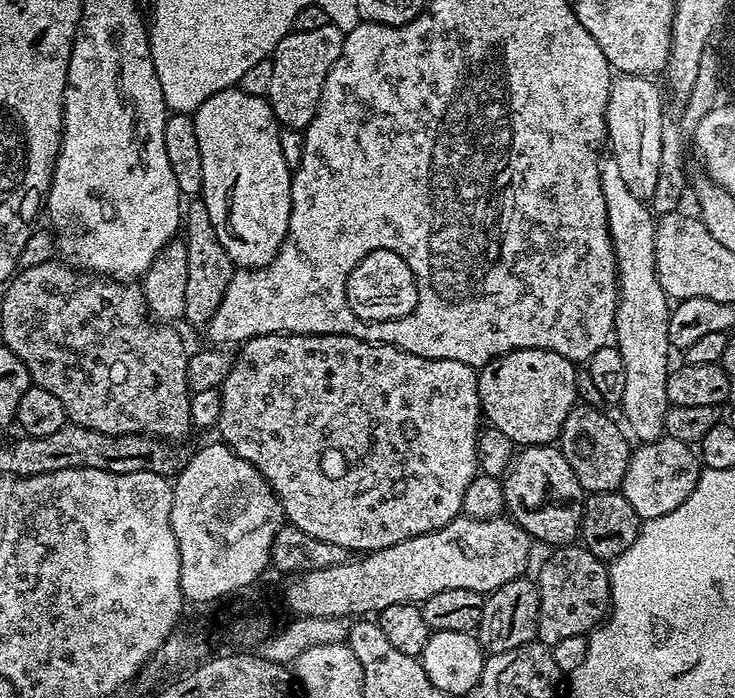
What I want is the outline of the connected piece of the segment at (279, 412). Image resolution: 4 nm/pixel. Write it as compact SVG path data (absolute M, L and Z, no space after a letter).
M275 332L245 340L236 352L236 361L220 385L219 439L238 458L250 462L268 480L274 494L284 507L284 518L298 530L306 530L310 538L334 542L352 554L377 552L386 546L406 542L406 538L421 536L446 526L458 515L489 520L505 511L504 485L497 477L478 474L478 438L482 431L482 411L478 396L477 369L466 362L418 358L389 344L371 344L353 336L297 336Z

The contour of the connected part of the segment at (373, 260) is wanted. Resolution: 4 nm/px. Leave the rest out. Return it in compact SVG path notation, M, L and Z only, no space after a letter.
M379 248L371 251L366 258L362 258L347 276L346 296L347 304L355 316L363 321L397 320L412 313L417 305L417 280L401 255Z

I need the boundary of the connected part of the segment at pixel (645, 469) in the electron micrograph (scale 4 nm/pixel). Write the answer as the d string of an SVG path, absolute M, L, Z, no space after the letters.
M666 434L649 444L640 444L629 455L626 466L626 478L622 491L626 502L634 506L634 514L638 514L641 521L662 518L662 514L670 514L670 510L678 510L686 498L698 486L698 478L702 471L699 455L693 445L678 442L678 438L670 438Z

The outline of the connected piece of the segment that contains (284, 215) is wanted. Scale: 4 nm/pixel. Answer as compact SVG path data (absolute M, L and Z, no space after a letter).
M227 88L202 102L194 113L194 130L196 131L198 150L201 151L202 160L202 199L206 211L210 213L210 222L214 222L214 230L218 234L218 242L222 242L222 250L231 258L236 268L265 268L270 261L278 254L282 242L288 233L290 226L290 206L292 205L292 173L286 158L282 158L282 142L280 141L280 125L276 120L274 110L268 105L267 99L263 96L246 94L241 88Z

